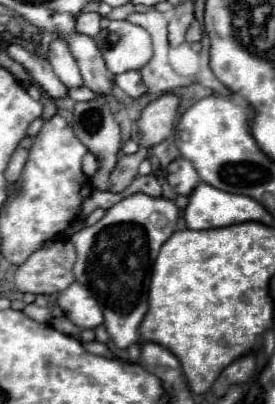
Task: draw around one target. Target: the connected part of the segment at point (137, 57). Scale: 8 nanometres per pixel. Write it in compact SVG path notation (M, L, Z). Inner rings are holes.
M111 21L107 29L99 31L95 43L113 75L139 71L151 59L149 33L129 21Z

